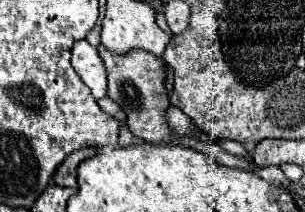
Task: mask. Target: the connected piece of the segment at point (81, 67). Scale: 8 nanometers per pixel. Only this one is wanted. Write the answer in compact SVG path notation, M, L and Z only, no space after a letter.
M80 39L72 47L72 67L80 75L80 79L88 85L96 99L106 97L108 83L106 83L106 67L98 55L98 51L86 41Z

